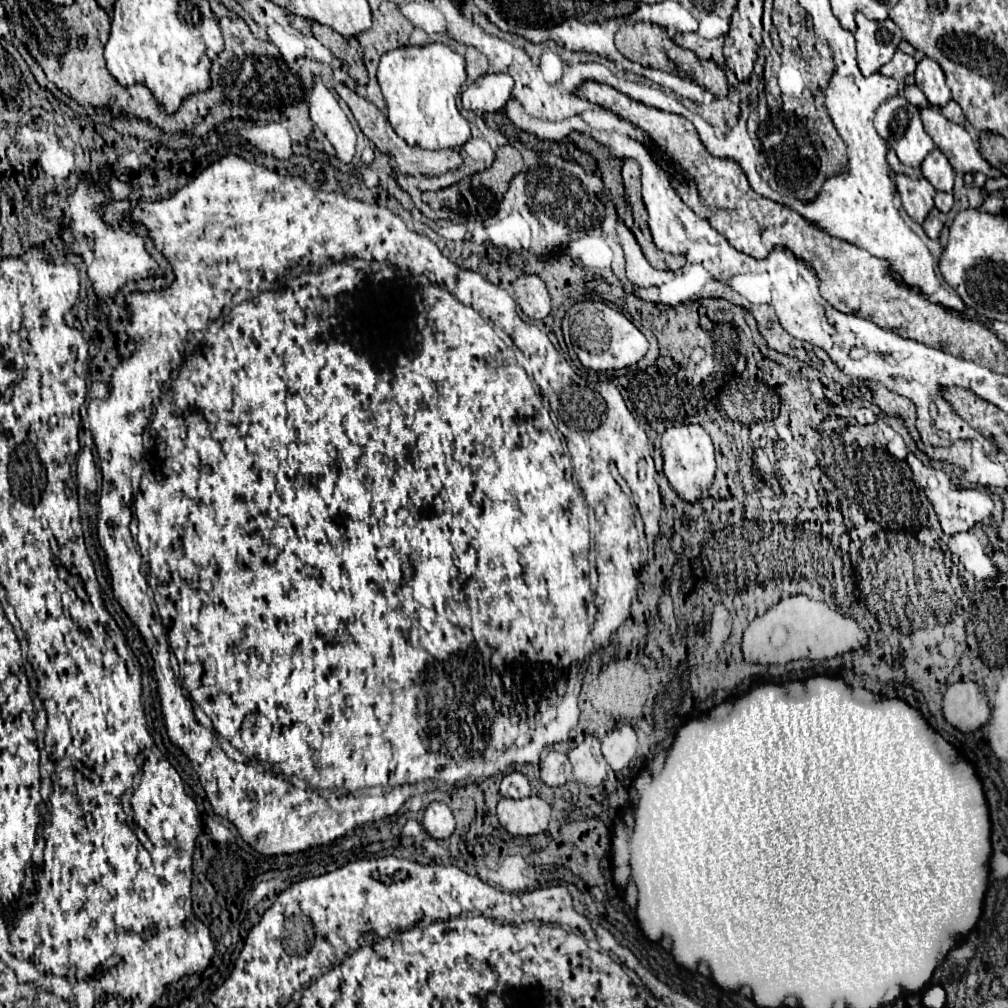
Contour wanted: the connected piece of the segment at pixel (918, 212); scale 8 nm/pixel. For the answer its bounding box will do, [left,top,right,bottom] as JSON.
[894,174,934,224]

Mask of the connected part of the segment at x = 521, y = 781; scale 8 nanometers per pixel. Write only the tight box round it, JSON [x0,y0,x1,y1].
[500,772,530,798]

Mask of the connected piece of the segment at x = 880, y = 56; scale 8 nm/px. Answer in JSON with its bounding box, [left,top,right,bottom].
[854,12,900,76]

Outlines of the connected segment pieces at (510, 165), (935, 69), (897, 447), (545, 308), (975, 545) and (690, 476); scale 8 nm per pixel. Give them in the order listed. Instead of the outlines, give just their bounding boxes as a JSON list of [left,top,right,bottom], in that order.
[[482,146,522,202],[916,58,950,108],[888,434,908,460],[514,276,550,320],[948,532,998,580],[662,424,716,502]]

